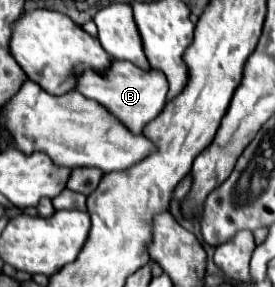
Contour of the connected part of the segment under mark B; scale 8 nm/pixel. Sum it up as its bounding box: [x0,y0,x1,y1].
[75,59,167,133]

